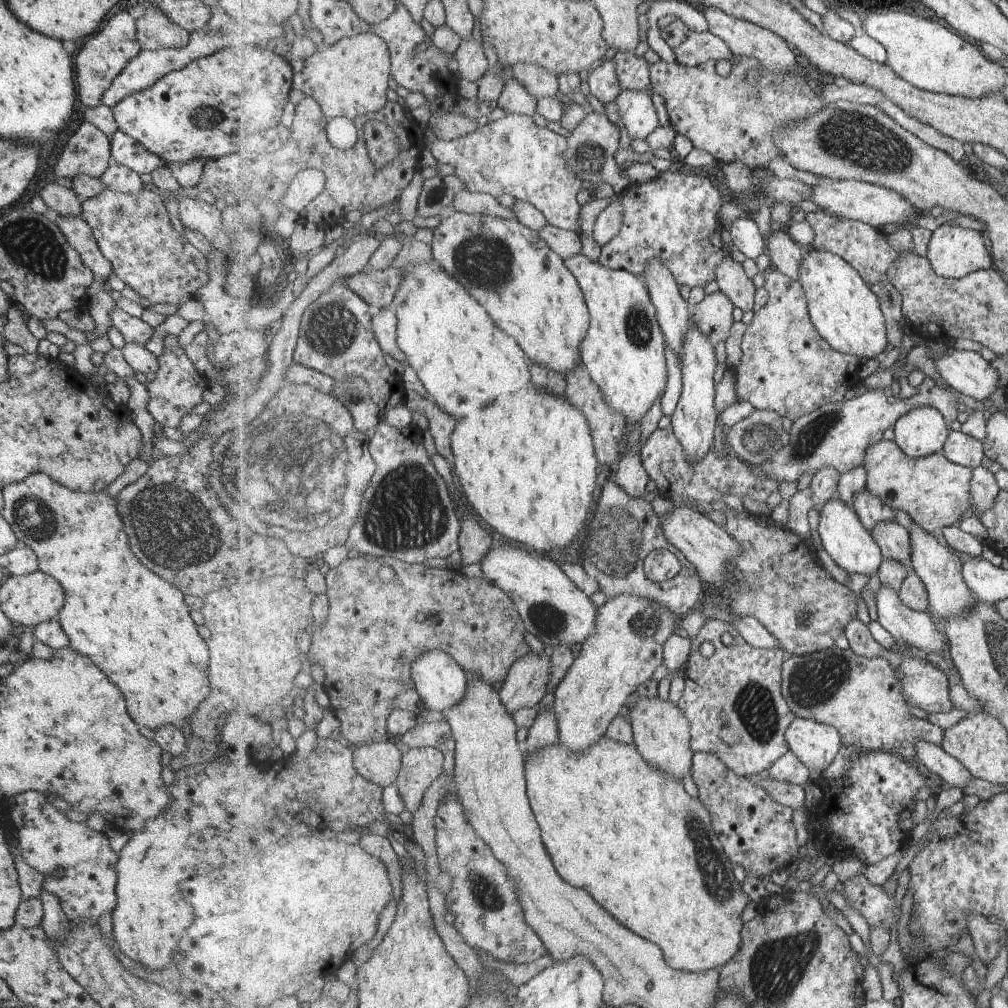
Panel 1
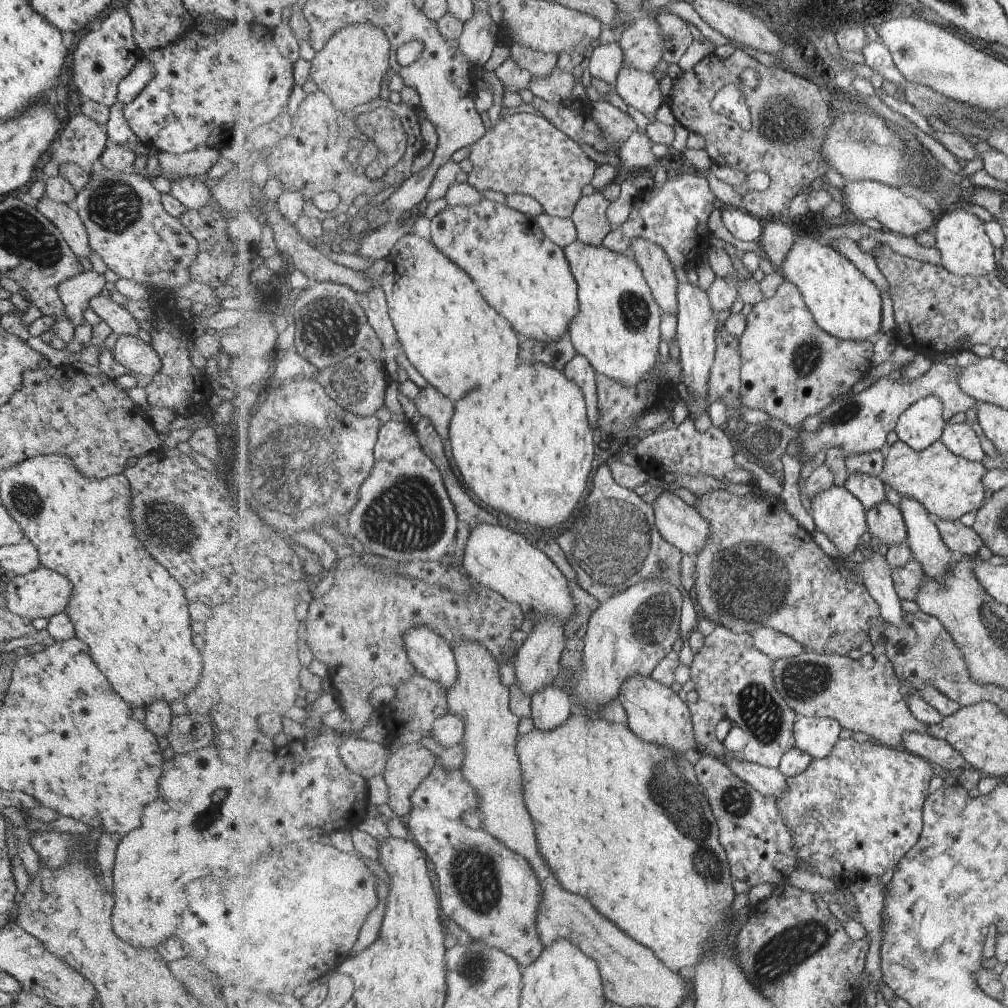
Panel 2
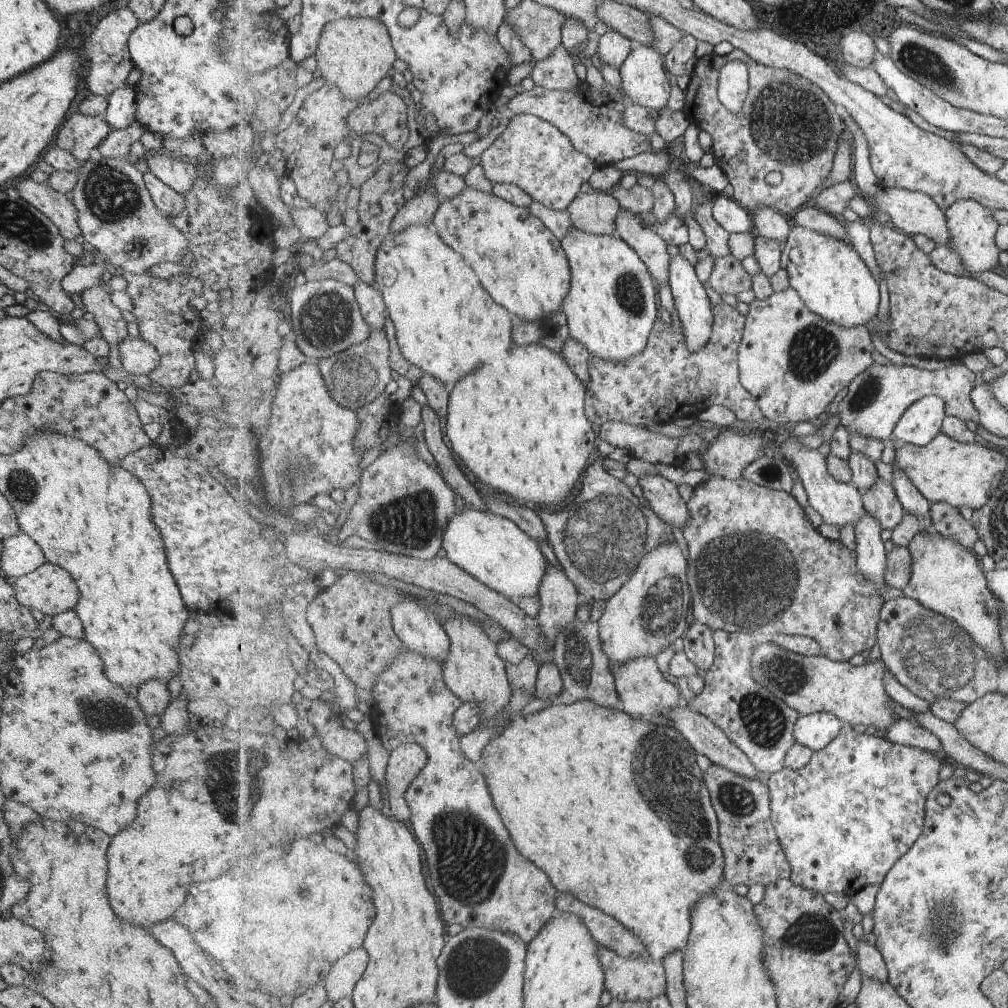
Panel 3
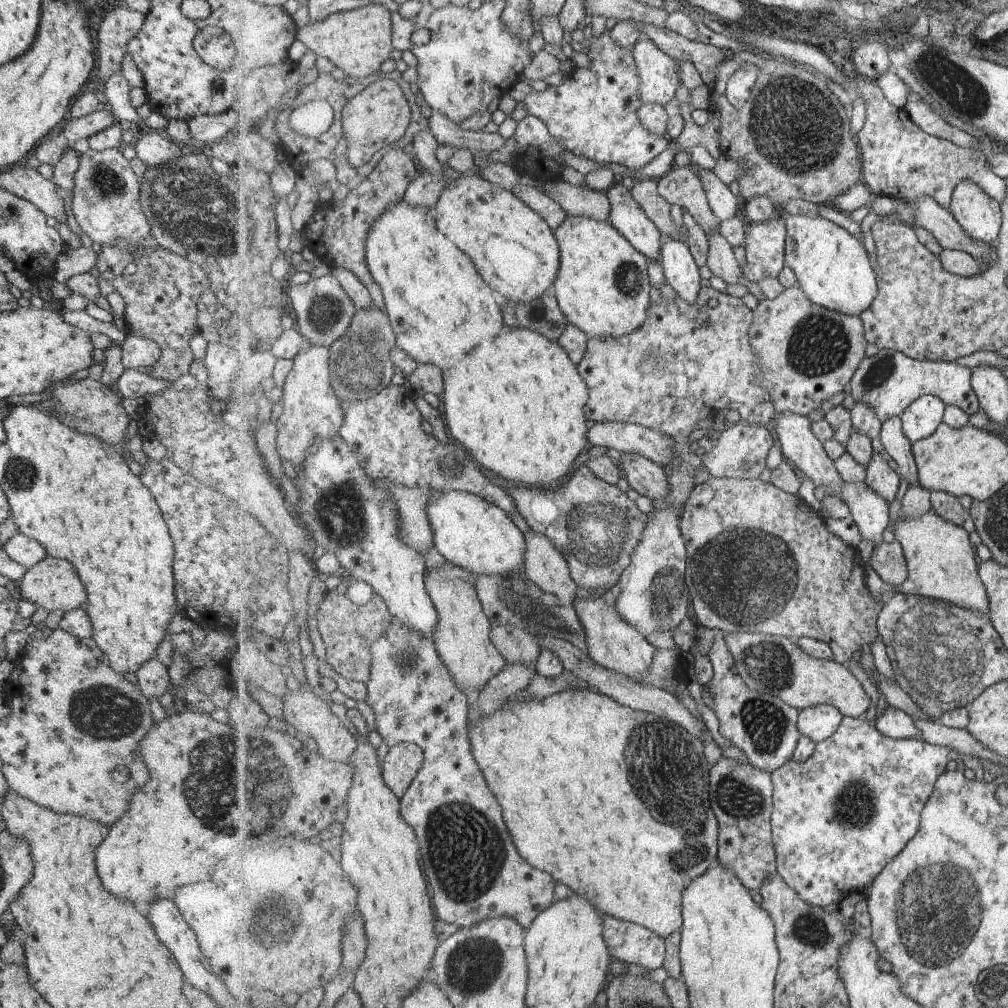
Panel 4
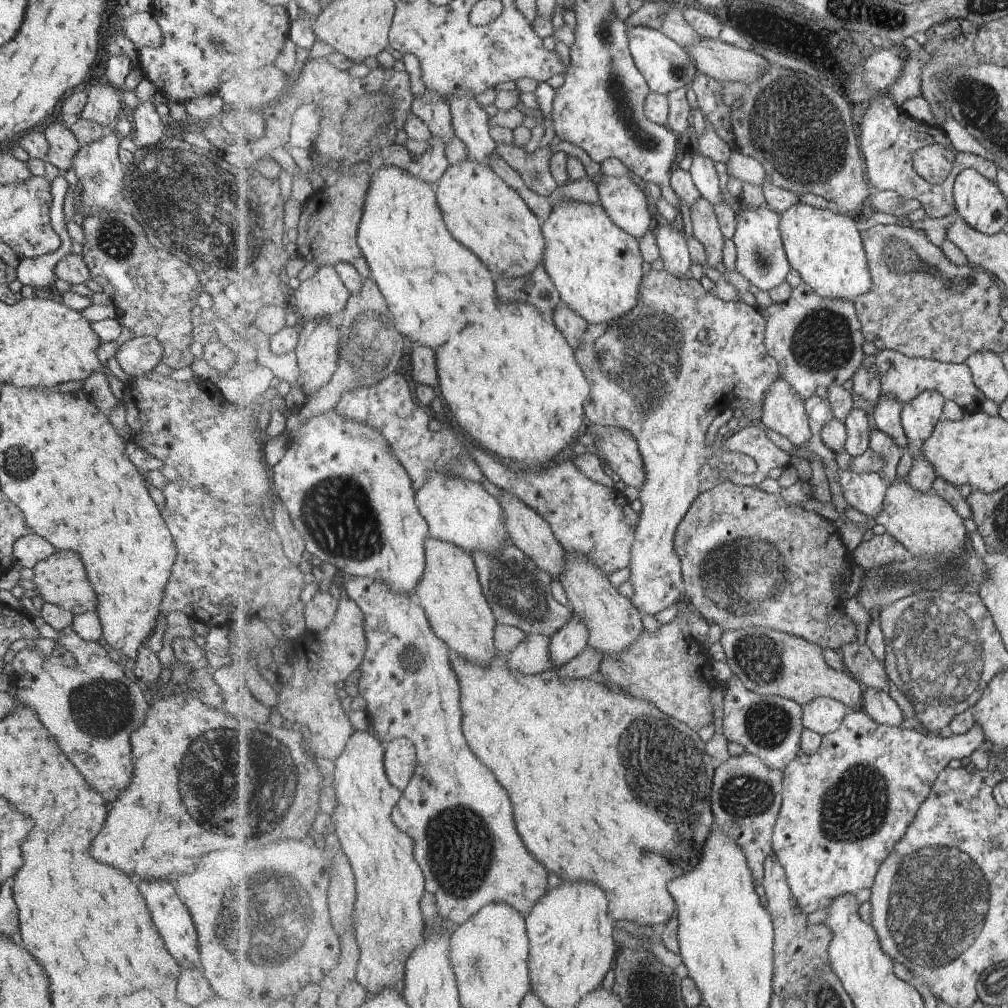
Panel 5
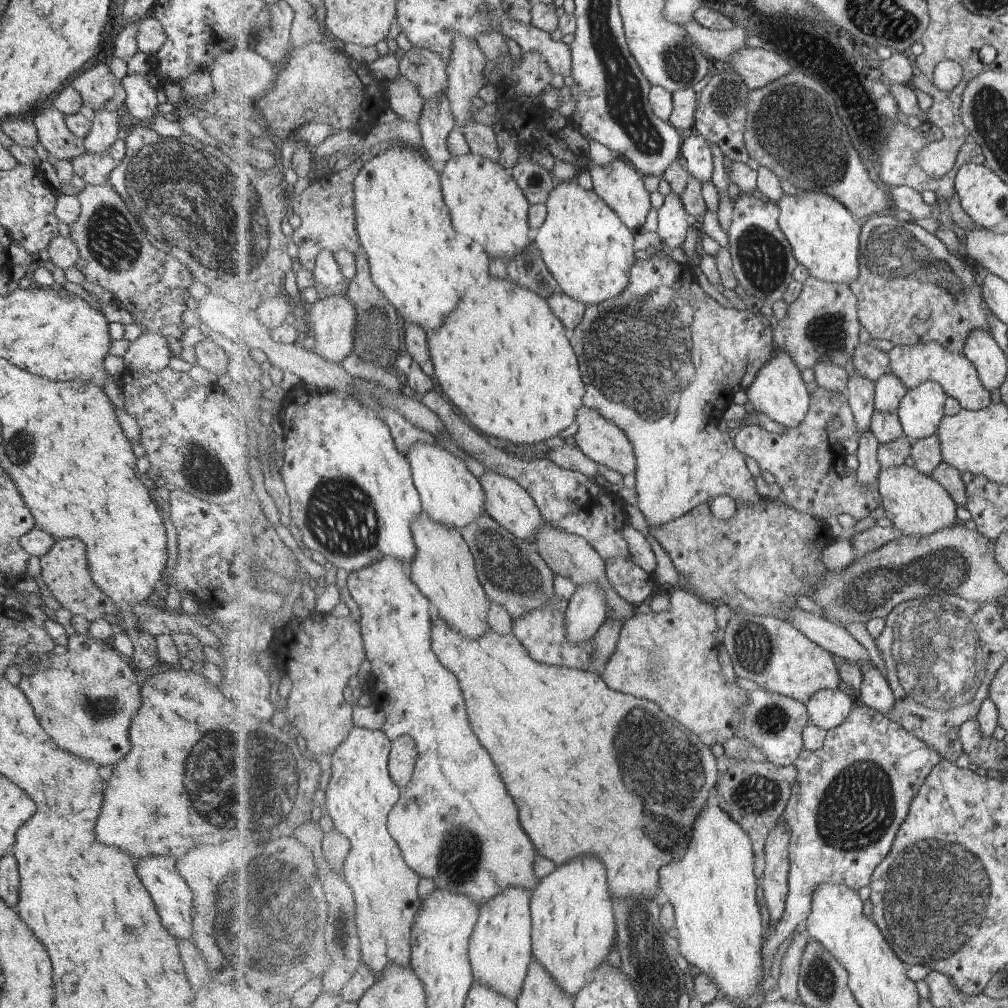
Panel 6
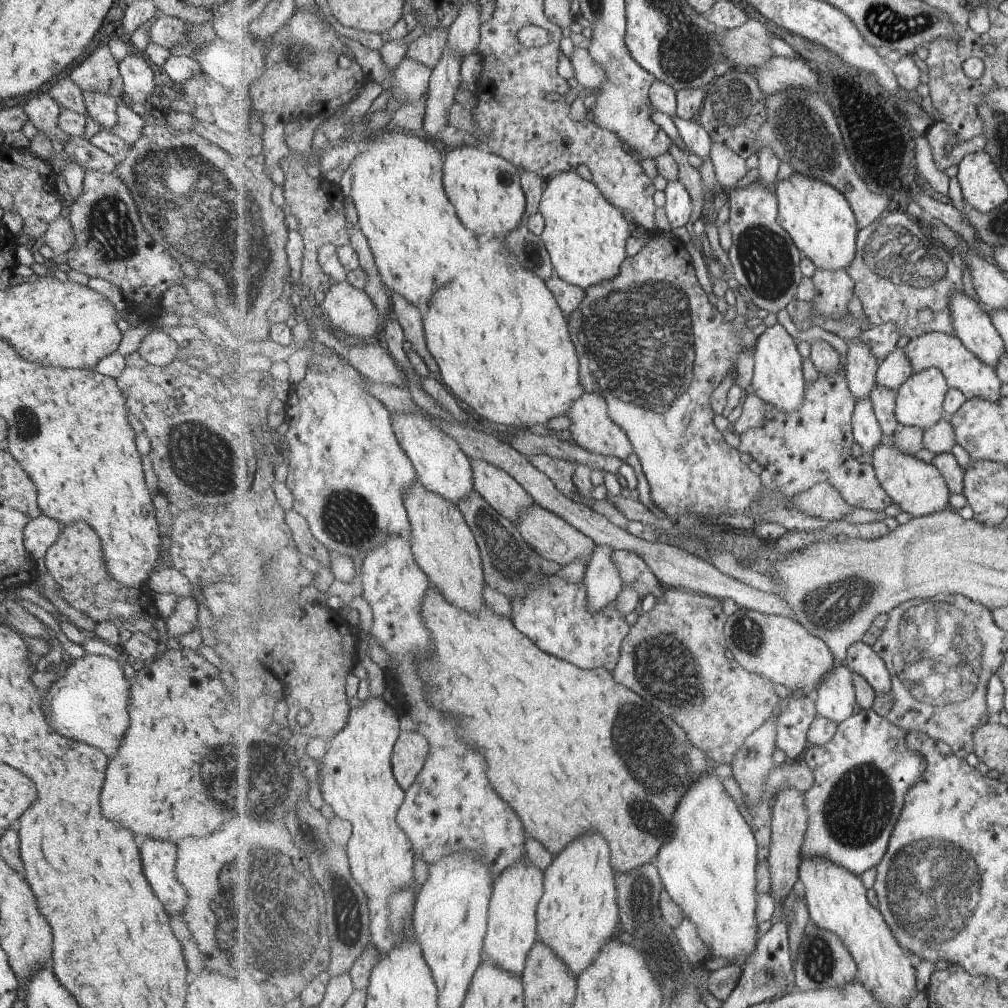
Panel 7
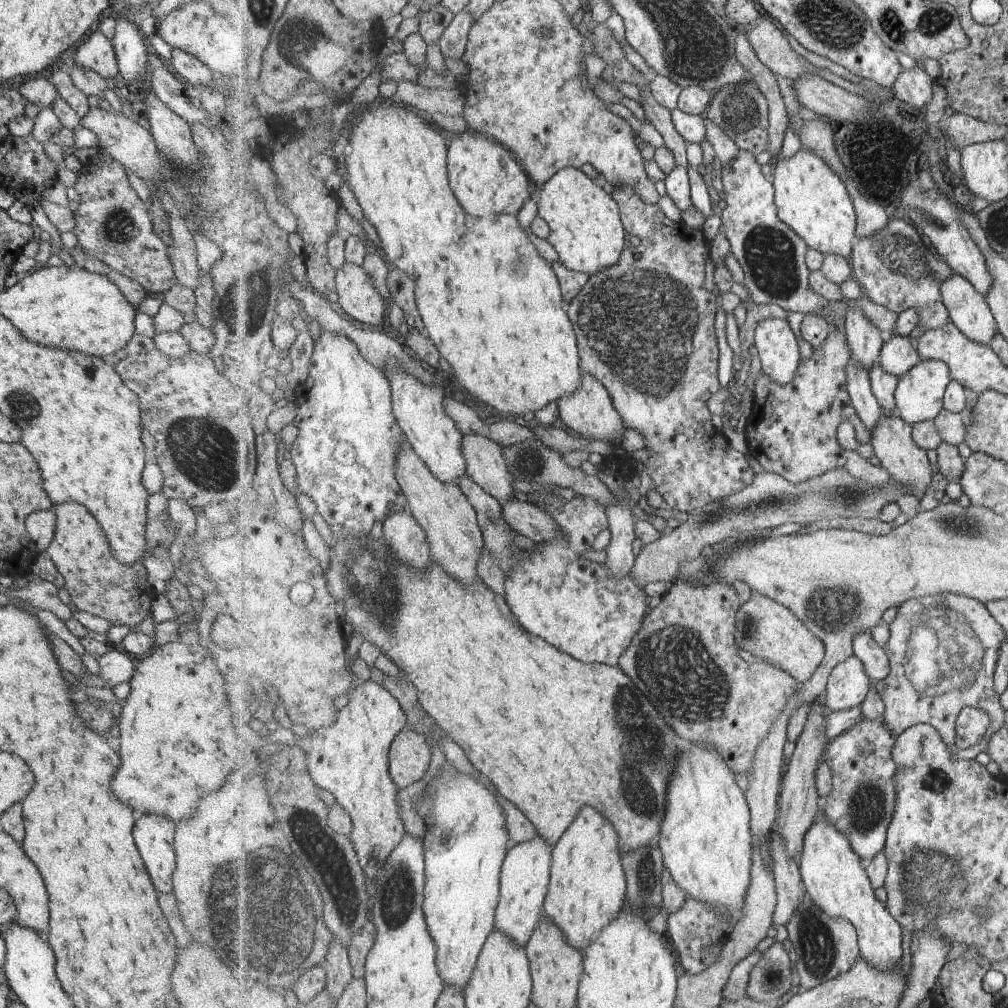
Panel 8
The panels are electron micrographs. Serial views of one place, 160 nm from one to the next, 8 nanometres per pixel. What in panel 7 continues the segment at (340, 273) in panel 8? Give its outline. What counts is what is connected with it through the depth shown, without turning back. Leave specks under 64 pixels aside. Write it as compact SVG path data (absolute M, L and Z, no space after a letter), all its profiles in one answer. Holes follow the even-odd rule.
M331 282L322 304L326 320L337 327L347 339L373 339L379 330L379 308L366 290L355 288L351 282Z

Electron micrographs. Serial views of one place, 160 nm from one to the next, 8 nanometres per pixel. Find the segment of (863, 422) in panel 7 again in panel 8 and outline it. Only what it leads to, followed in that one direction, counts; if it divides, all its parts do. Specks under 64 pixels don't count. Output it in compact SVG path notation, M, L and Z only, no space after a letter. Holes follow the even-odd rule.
M851 356L848 362L847 376L853 404L862 421L873 430L881 415L884 414L884 410L873 392L870 372Z

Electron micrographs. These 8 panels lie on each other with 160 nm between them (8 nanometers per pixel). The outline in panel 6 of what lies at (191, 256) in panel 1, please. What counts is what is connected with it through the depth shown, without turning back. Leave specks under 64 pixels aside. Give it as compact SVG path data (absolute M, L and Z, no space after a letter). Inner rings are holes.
M95 109L89 132L82 139L87 153L107 155L121 128L119 110Z

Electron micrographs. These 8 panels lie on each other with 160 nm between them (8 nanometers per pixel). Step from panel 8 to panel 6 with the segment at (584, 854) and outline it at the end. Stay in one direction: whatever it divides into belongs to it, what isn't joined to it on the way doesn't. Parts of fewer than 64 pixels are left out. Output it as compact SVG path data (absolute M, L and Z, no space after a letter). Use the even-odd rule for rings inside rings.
M595 856L571 860L559 866L553 874L540 879L532 893L532 947L535 958L554 976L557 984L575 996L583 986L592 980L595 968L609 956L617 942L616 916L613 902L607 888L607 870Z

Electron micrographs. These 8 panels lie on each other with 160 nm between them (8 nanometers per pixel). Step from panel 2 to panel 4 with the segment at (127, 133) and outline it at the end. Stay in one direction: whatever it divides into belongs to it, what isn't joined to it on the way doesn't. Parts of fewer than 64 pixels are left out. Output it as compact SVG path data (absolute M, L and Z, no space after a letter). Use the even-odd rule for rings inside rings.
M120 72L111 74L109 80L103 84L104 87L100 92L100 96L104 107L109 109L112 116L131 124L137 122L136 109L129 103L131 86L122 74Z

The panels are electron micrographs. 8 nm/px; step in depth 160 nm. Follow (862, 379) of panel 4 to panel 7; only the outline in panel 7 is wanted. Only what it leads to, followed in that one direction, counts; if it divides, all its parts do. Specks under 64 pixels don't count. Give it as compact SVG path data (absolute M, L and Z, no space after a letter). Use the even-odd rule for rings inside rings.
M941 331L930 332L912 339L905 349L914 366L915 373L933 367L940 368L944 372L950 388L961 390L968 400L975 397L983 397L988 401L1001 400L1001 388L1003 388L1004 382L997 374L996 368L971 352L957 335Z

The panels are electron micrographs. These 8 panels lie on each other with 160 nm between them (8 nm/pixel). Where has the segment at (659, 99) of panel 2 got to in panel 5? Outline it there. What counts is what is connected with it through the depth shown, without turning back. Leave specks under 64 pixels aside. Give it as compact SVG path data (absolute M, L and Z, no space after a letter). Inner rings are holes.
M645 25L632 26L628 29L628 37L637 68L640 68L643 76L648 80L651 91L668 95L680 88L691 88L698 77L699 70L696 60L685 47L677 44L677 41L674 41L660 29Z

